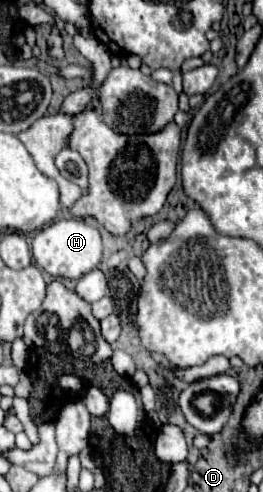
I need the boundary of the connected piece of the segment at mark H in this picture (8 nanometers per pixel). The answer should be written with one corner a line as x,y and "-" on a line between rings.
83,219
55,221
49,227
41,229
31,241
35,263
49,275
63,279
79,279
81,275
93,271
101,261
101,249
103,245
97,227
93,227
89,221

